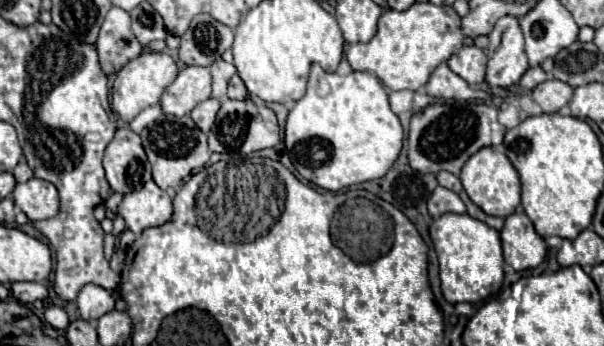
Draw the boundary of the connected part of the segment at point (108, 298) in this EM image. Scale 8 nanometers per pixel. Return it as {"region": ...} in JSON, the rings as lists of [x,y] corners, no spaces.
{"region":[[[86,284],[76,298],[78,312],[84,320],[98,320],[106,312],[114,310],[114,302],[116,302],[116,292],[96,284]]]}

